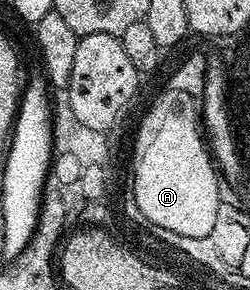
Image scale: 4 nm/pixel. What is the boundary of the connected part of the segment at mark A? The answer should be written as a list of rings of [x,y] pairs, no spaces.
[[[157,96],[153,104],[137,130],[137,146],[141,151],[137,154],[131,177],[135,201],[143,215],[163,229],[187,237],[207,236],[211,228],[215,227],[223,191],[217,187],[219,174],[203,137],[202,119],[192,114],[189,104],[173,96],[165,99]]]

